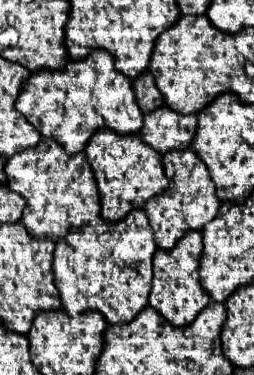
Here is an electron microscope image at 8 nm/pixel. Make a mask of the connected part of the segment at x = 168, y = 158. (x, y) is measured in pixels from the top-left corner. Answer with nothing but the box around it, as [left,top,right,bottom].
[144,149,220,251]

